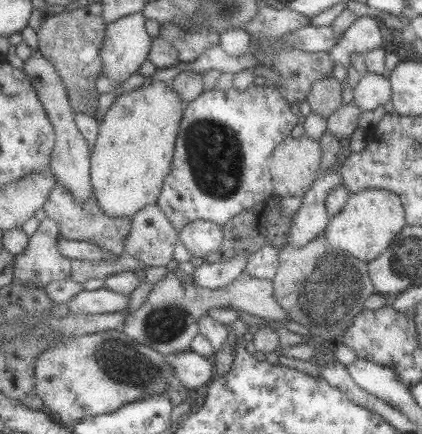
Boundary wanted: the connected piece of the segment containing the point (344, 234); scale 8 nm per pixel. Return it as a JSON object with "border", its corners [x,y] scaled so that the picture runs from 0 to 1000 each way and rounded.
{"border":[[[867,433],[832,445],[815,479],[784,498],[768,539],[791,578],[825,583],[834,604],[874,606],[927,571],[938,544],[962,521],[960,484],[941,447],[910,433]]]}

